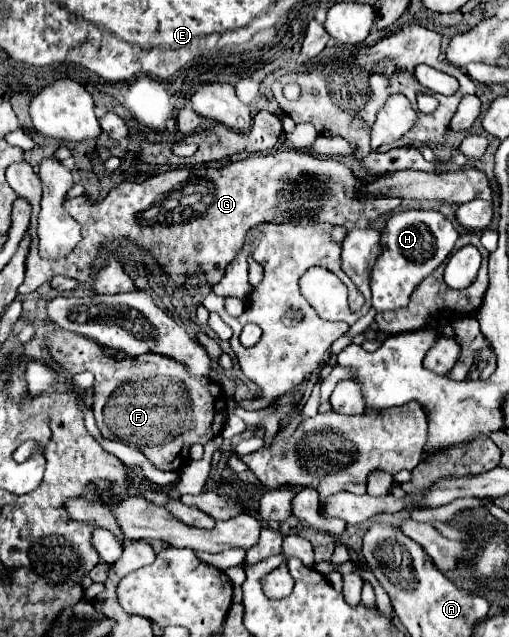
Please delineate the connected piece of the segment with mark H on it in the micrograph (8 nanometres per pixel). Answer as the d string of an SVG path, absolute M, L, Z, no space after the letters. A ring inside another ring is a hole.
M407 210L393 214L381 232L383 254L373 266L371 290L373 290L373 308L377 312L395 310L409 302L411 290L429 276L453 250L459 234L441 212L433 210Z

